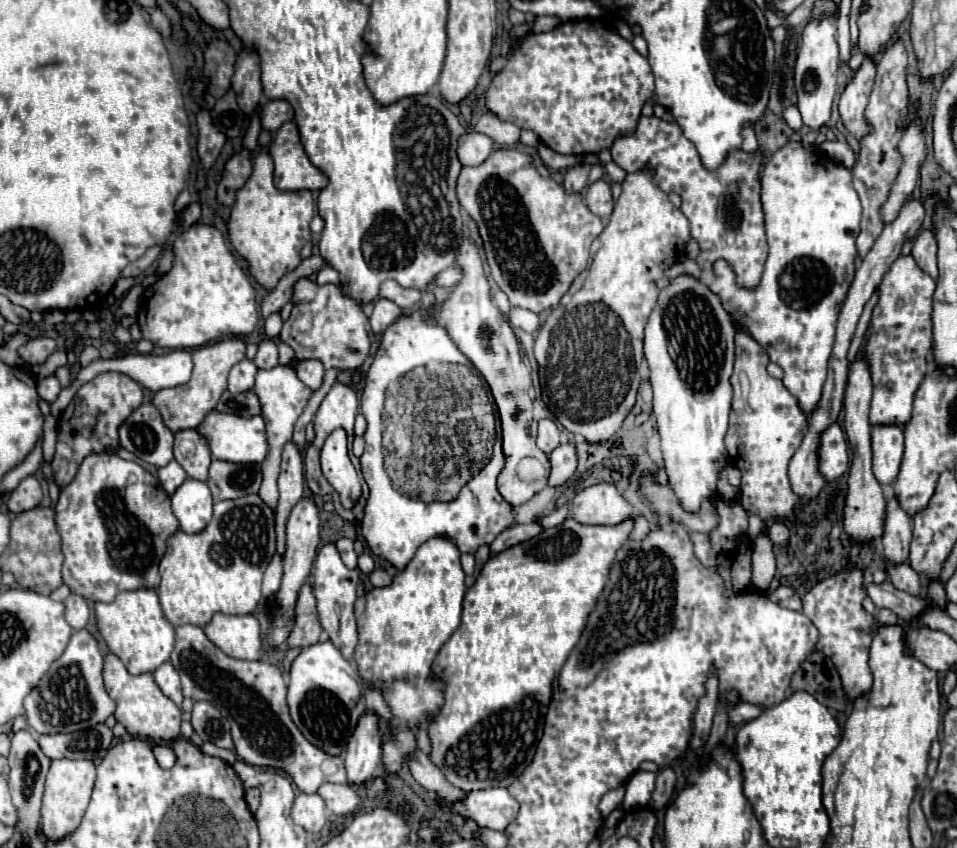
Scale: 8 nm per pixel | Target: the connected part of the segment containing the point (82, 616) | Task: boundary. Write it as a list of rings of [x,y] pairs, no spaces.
[[[71,594],[63,604],[65,604],[65,620],[71,624],[71,628],[73,628],[73,630],[85,628],[87,620],[89,620],[87,600],[85,600],[83,596]]]

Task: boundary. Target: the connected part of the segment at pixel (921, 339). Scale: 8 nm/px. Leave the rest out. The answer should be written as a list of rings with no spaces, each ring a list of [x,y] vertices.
[[[899,256],[897,262],[885,274],[881,296],[873,308],[869,334],[865,342],[865,356],[871,362],[873,374],[873,400],[871,400],[871,424],[897,422],[903,426],[911,418],[911,404],[919,382],[927,372],[927,354],[933,348],[933,292],[935,280],[925,274],[913,260],[913,256]]]

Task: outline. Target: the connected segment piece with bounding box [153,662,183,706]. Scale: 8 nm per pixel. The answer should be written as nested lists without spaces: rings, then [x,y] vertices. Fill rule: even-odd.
[[[163,662],[163,664],[153,672],[153,676],[155,676],[155,682],[157,682],[157,686],[161,688],[161,692],[163,692],[167,698],[171,698],[177,706],[181,706],[181,702],[183,702],[181,682],[179,682],[179,674],[177,674],[177,670],[173,668],[173,664],[171,664],[171,662]]]

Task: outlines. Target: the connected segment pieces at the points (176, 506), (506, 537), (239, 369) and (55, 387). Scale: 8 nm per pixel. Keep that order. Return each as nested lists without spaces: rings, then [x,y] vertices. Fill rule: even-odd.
[[[187,478],[171,496],[171,506],[183,532],[201,532],[213,514],[211,490],[205,482]]]
[[[531,522],[531,524],[521,524],[521,526],[513,526],[513,528],[507,528],[503,530],[493,542],[491,542],[491,554],[497,554],[509,546],[515,546],[519,542],[527,542],[531,540],[533,536],[541,534],[543,532],[543,526],[539,522]]]
[[[241,360],[241,362],[237,362],[237,364],[231,368],[231,372],[229,372],[227,390],[233,392],[233,394],[251,390],[251,388],[253,388],[253,380],[255,380],[255,372],[257,372],[257,366],[253,366],[251,360]]]
[[[55,376],[43,378],[43,380],[37,384],[37,392],[39,392],[39,396],[41,396],[45,402],[49,402],[49,404],[57,398],[59,390],[61,390],[61,384],[59,384],[59,380],[57,380]]]

